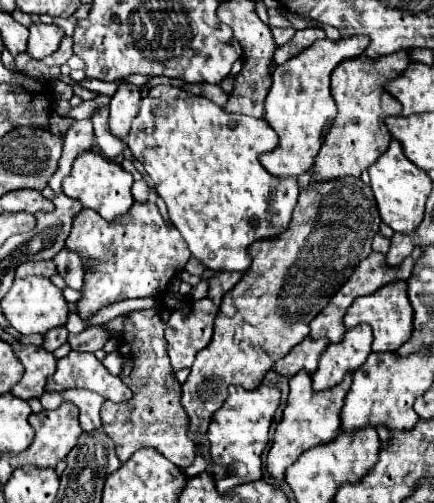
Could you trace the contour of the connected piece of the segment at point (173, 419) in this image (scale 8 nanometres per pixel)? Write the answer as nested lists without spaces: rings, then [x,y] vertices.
[[[152,307],[144,311],[132,311],[124,325],[124,337],[120,343],[120,353],[124,357],[124,367],[120,377],[130,387],[134,397],[130,401],[102,405],[102,427],[116,443],[116,455],[126,461],[140,447],[154,447],[176,467],[186,469],[194,461],[194,443],[188,437],[190,417],[182,407],[180,383],[174,375],[170,359],[166,355],[164,327],[170,319],[168,307]]]

